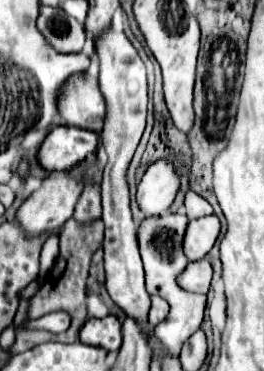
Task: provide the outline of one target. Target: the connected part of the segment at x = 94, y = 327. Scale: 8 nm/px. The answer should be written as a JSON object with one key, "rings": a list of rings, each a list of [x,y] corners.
{"rings":[[[107,315],[101,319],[91,317],[85,321],[85,327],[81,327],[79,339],[81,339],[81,343],[87,343],[87,345],[105,347],[107,351],[119,351],[121,323],[113,315]]]}

